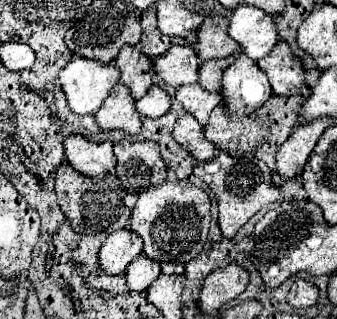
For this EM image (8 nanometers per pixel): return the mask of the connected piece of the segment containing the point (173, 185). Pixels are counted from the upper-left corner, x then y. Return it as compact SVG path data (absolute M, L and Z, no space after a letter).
M185 180L157 184L157 188L147 188L139 194L139 200L129 218L129 230L143 238L143 254L155 262L185 264L193 260L207 242L209 220L211 220L211 200L207 192Z

